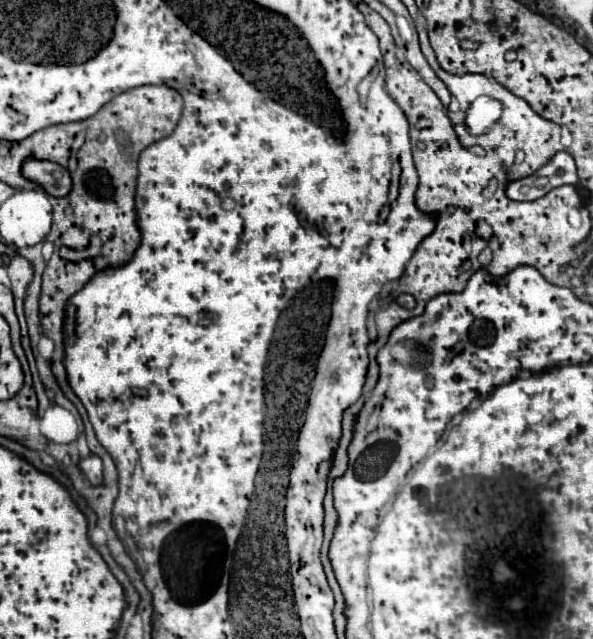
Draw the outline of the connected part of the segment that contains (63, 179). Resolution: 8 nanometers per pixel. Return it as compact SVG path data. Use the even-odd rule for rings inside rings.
M29 158L23 164L23 176L29 180L35 180L39 186L45 188L47 194L55 198L63 198L71 192L69 170L59 164L53 164L47 160L33 162L33 158Z

